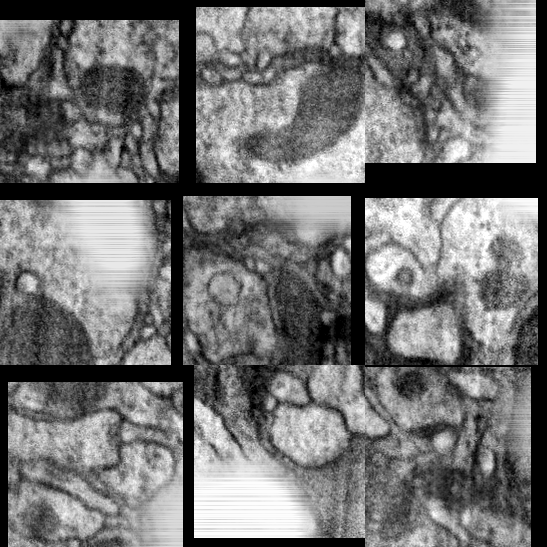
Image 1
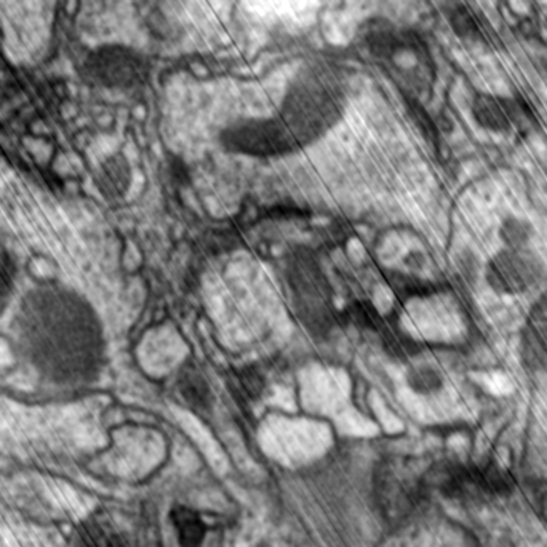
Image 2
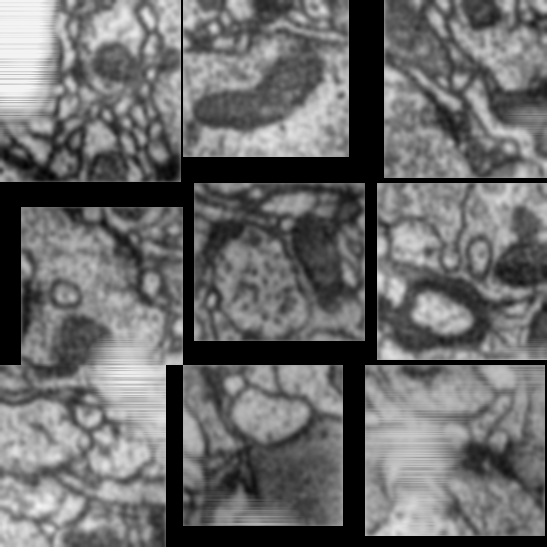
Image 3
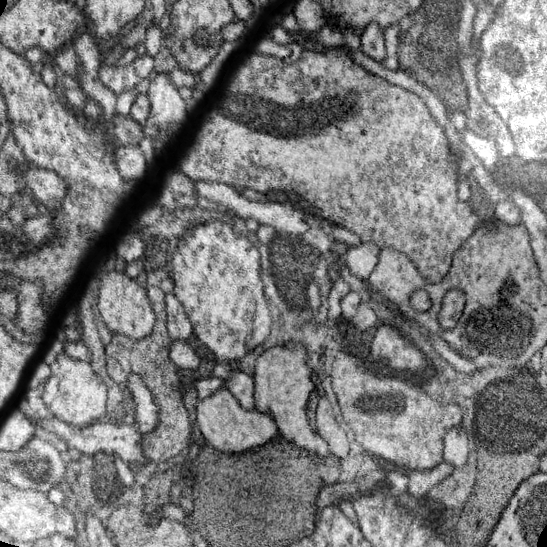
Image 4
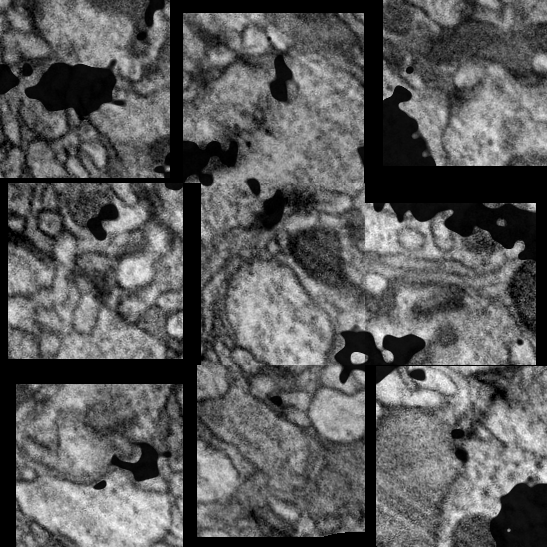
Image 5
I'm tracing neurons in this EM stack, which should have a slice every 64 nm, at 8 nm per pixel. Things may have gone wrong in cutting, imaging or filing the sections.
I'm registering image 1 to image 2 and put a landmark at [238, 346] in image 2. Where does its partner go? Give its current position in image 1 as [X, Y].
[224, 359]

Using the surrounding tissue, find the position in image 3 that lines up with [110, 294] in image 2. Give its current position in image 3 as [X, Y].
[131, 318]

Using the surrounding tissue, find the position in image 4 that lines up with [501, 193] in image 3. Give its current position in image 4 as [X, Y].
[493, 256]

